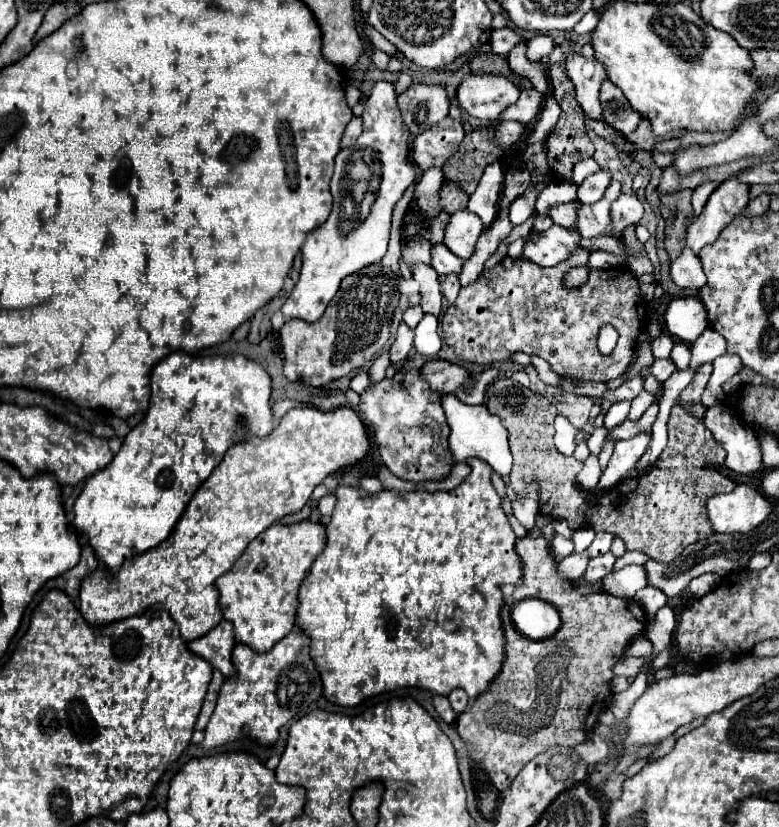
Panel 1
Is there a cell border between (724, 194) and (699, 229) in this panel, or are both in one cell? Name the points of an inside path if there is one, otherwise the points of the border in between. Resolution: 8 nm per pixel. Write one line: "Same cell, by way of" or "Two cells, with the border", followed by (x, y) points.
Same cell, by way of (715, 204)

